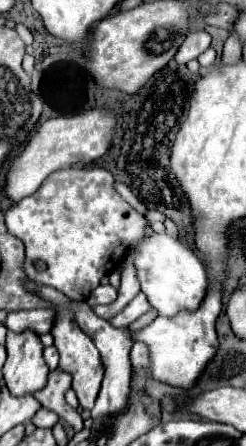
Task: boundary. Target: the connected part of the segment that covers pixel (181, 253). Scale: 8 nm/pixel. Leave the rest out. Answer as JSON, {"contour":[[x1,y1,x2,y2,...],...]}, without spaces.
{"contour":[[154,233,142,239,138,245,138,255,134,259,138,269,138,279,148,303,158,311,158,315,172,317,180,311,196,311,208,293,208,275,200,259,192,249,184,247,176,237,166,233]]}

